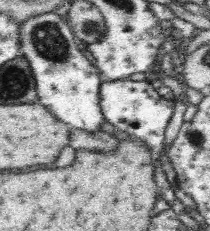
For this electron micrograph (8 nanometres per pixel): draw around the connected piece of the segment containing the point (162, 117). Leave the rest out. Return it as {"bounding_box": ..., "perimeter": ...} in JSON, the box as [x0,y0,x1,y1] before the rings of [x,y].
{"bounding_box":[101,80,177,206],"perimeter":[[[120,80],[119,82],[102,83],[101,107],[107,121],[117,129],[125,131],[132,138],[139,139],[147,146],[150,158],[152,159],[153,181],[156,183],[158,193],[165,199],[168,205],[172,206],[176,200],[174,188],[169,183],[169,175],[161,161],[161,149],[163,149],[164,135],[177,109],[175,91],[168,87],[164,81],[131,81]]]}

